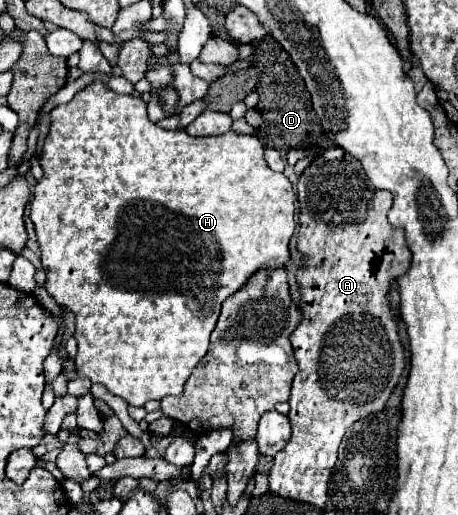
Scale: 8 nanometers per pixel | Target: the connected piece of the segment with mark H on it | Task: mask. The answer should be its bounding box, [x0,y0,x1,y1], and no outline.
[31,82,295,406]

